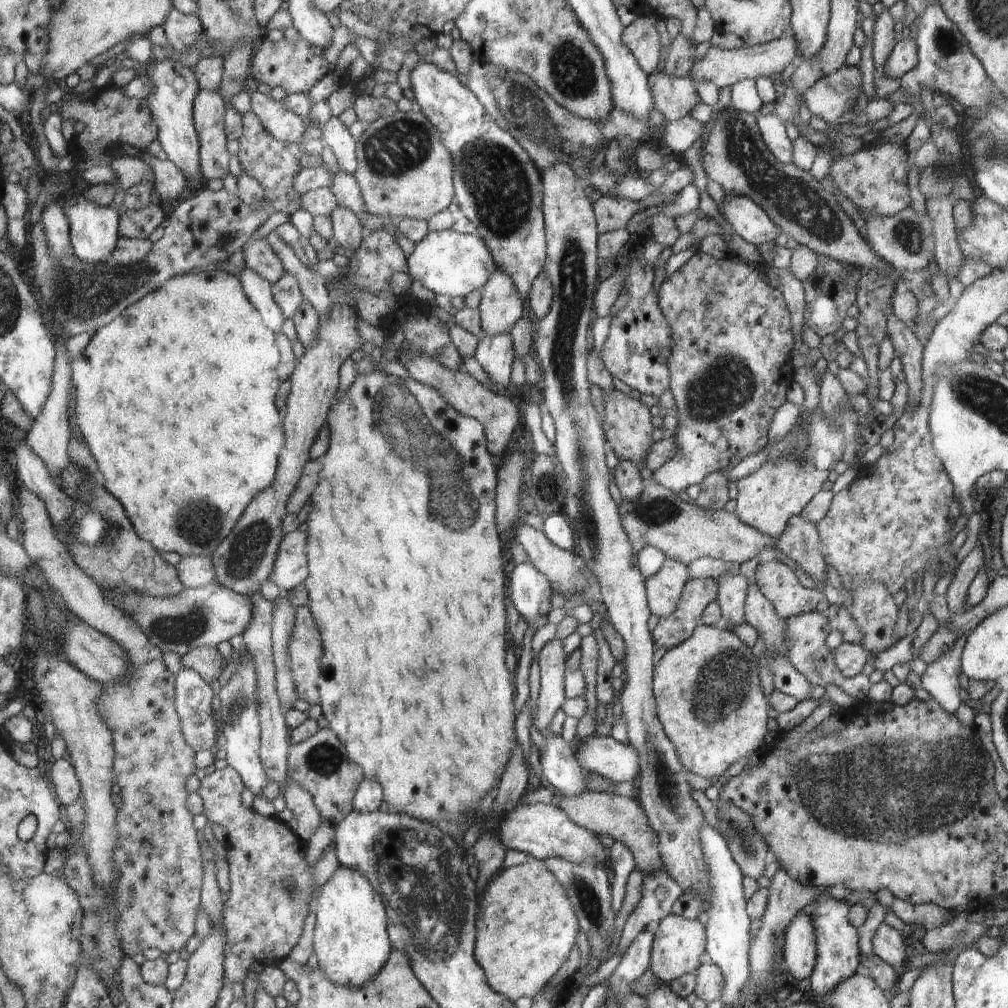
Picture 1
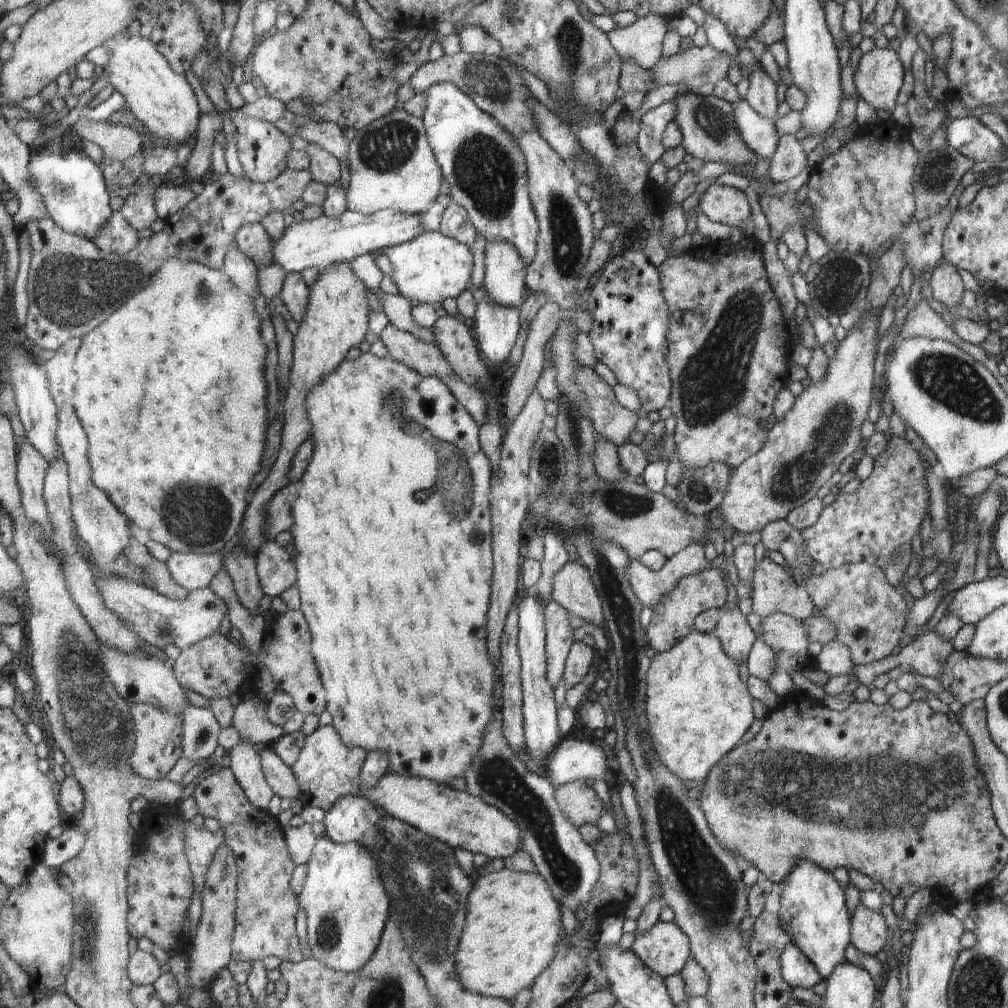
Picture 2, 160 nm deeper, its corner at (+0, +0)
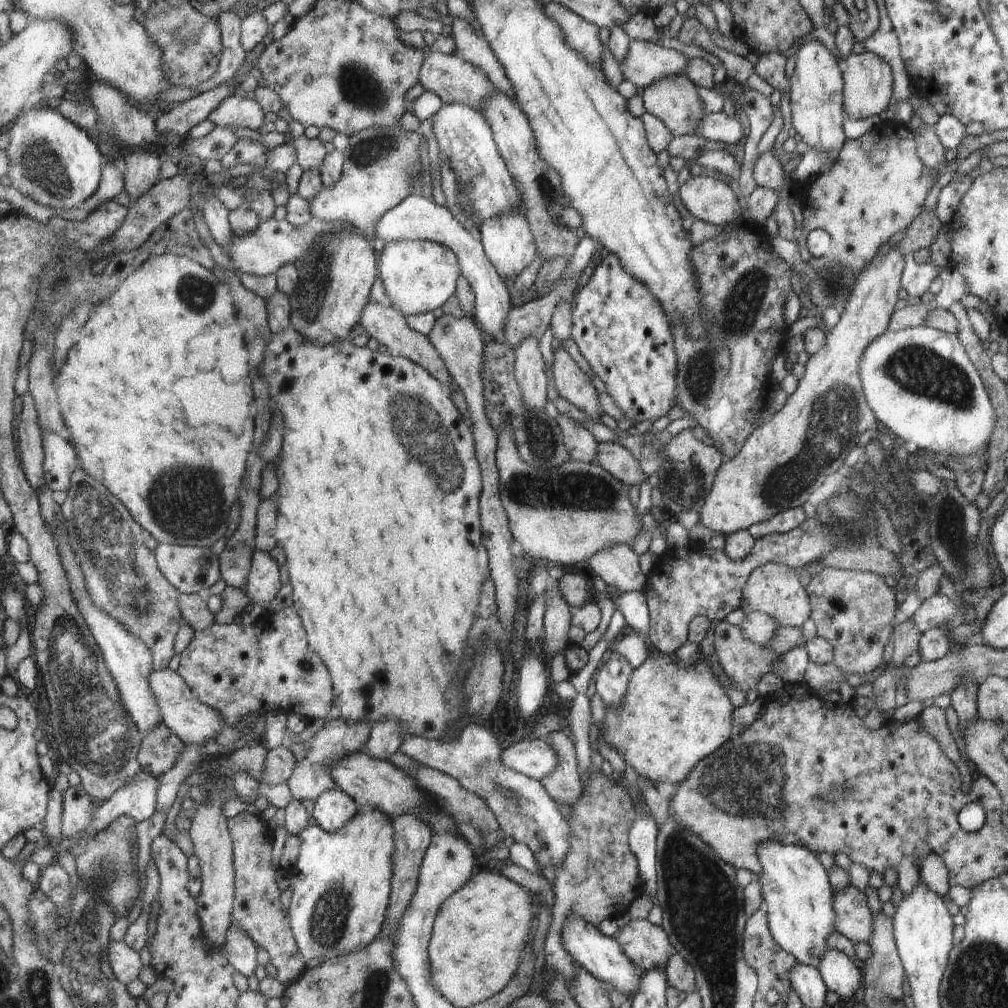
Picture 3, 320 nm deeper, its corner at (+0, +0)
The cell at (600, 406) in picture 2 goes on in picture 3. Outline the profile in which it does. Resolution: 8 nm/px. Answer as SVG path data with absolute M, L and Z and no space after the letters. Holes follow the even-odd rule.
M562 347L553 350L554 386L559 396L585 412L593 422L600 422L600 406L596 398L596 388L588 376L578 368L570 354Z

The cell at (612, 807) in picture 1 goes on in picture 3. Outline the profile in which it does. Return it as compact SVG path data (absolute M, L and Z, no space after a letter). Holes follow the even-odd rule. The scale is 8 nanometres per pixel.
M554 731L546 738L555 750L557 765L541 780L542 786L554 801L576 805L584 794L580 767L577 764L576 745L565 731Z

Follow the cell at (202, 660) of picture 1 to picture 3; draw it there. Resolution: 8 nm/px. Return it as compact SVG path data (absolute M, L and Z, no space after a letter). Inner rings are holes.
M284 607L278 611L268 610L251 625L246 625L244 623L240 625L236 624L236 622L225 625L214 623L209 629L197 631L190 646L182 653L178 671L186 679L186 682L189 682L189 685L192 687L192 690L195 692L197 697L202 699L202 702L218 709L227 720L227 724L234 728L238 726L241 720L247 715L255 714L256 712L258 714L266 715L270 714L274 710L280 710L287 714L299 714L304 718L312 718L312 720L314 720L314 718L325 719L326 716L328 716L328 712L332 710L332 700L335 700L333 693L333 681L332 676L329 674L329 669L325 663L322 662L320 655L316 654L312 648L310 648L308 634L306 634L306 630L304 630L304 626L302 626L300 615L293 609L293 607Z

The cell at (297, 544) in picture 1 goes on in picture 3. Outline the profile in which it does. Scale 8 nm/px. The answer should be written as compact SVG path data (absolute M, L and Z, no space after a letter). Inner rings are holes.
M253 552L246 582L240 588L251 598L252 604L268 606L270 600L278 594L282 588L279 569L276 560L269 553Z

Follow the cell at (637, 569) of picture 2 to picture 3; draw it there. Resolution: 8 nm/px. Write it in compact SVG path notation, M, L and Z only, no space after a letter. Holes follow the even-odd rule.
M618 543L590 558L587 568L606 585L616 586L622 592L640 591L646 583L646 576L640 571L638 557L628 543Z

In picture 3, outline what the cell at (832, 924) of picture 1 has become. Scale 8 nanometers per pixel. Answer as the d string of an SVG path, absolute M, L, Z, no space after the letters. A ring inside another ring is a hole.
M774 840L757 846L762 866L758 875L764 902L768 906L769 930L773 938L802 965L817 967L828 952L826 937L836 928L834 890L828 873L816 854L806 847Z

